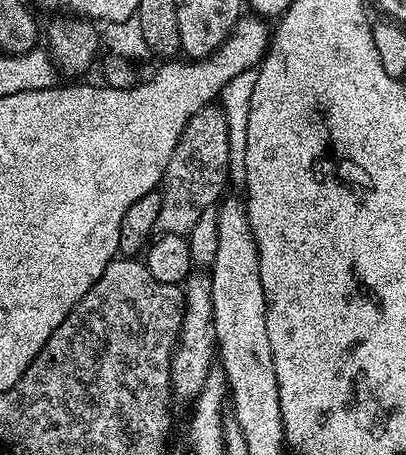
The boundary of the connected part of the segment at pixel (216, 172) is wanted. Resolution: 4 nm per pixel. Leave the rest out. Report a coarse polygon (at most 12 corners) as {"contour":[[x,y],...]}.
{"contour":[[229,120],[187,122],[165,179],[156,231],[185,236],[222,199]]}

